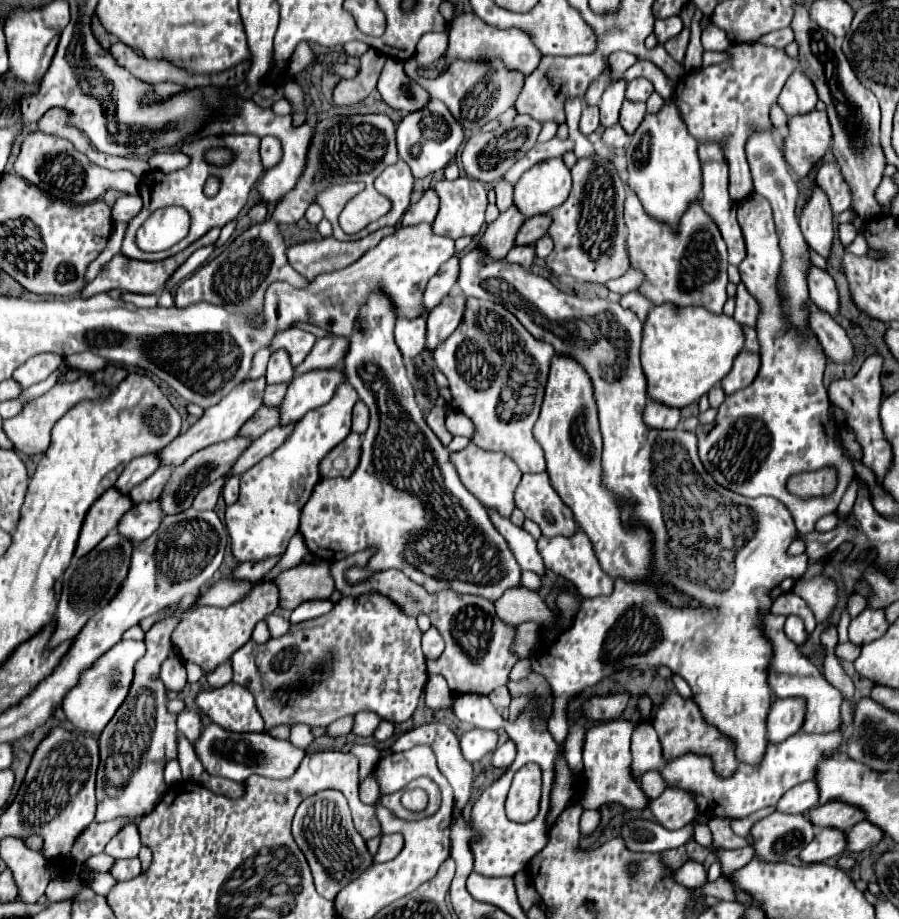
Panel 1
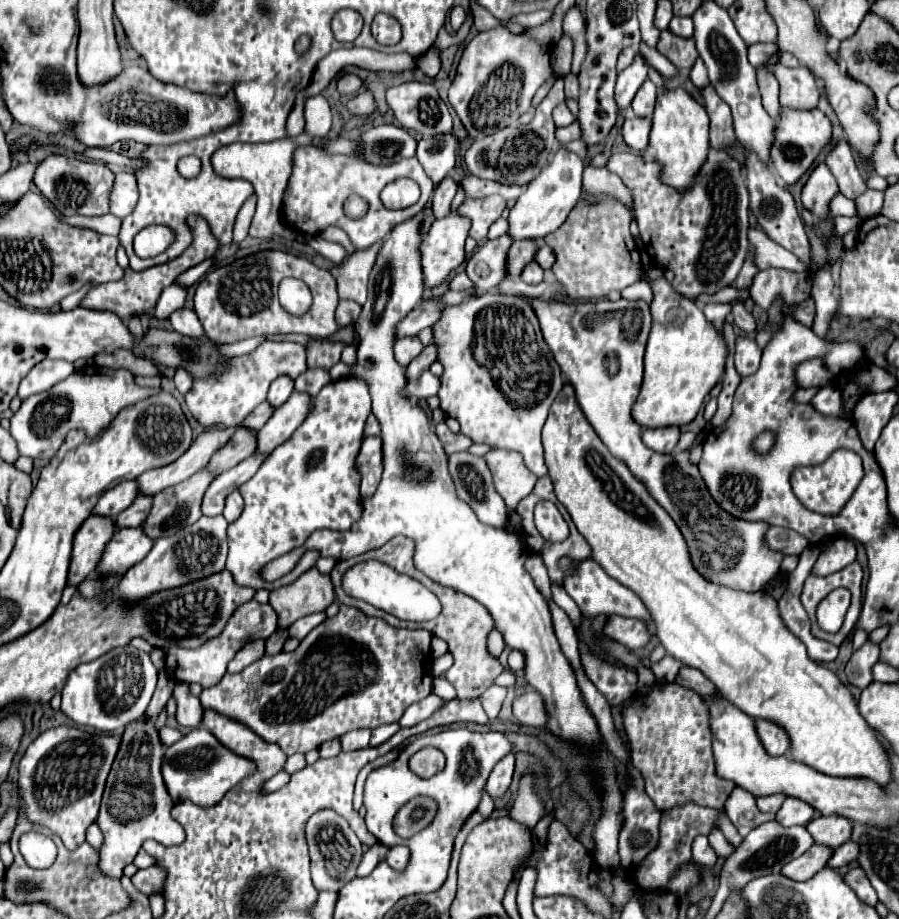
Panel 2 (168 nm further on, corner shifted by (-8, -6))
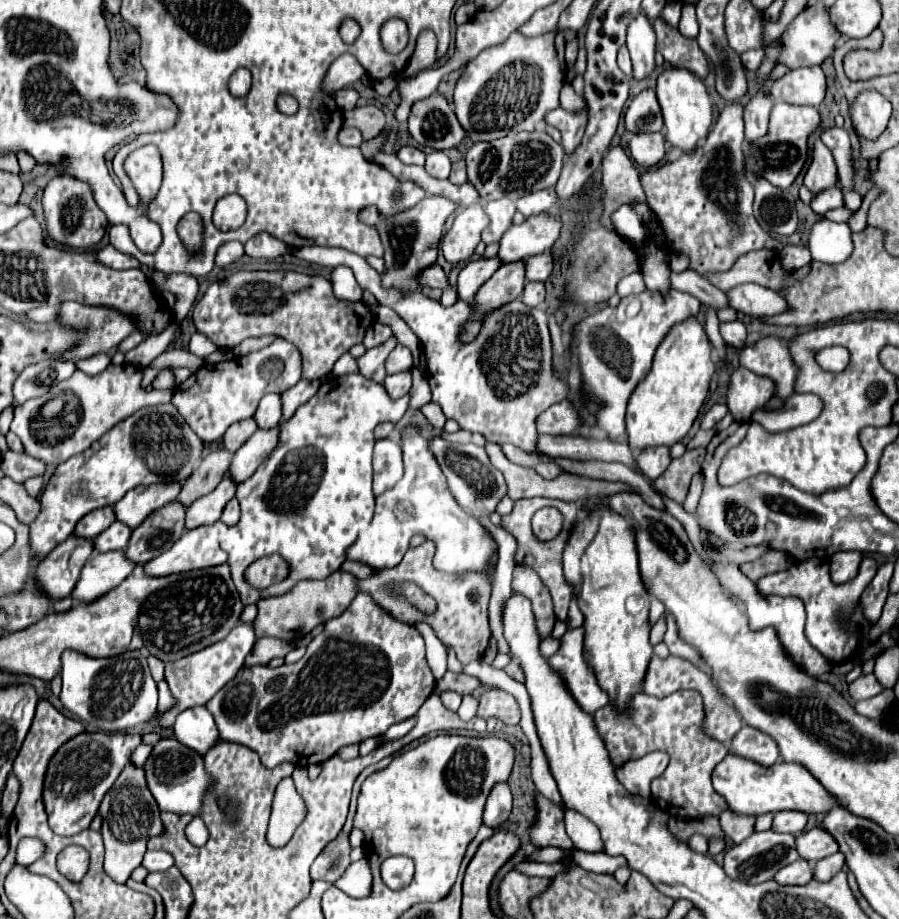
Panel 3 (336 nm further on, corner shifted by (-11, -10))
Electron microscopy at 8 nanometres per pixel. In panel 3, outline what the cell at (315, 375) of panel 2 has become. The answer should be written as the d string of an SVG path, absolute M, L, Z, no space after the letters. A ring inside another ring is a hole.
M301 379L295 387L291 387L289 391L285 391L281 397L283 397L283 419L291 419L293 413L297 411L297 407L305 405L311 397L317 395L319 391L319 381L307 381L307 379Z

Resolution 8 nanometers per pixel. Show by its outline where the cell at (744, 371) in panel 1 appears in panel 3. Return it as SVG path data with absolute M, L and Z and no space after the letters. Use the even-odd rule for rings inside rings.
M733 321L733 323L721 323L719 325L721 335L725 339L725 343L741 349L745 347L745 325L741 321Z

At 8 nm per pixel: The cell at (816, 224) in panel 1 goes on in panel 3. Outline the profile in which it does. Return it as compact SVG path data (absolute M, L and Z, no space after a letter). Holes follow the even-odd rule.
M817 139L813 147L813 161L805 173L805 187L817 195L837 185L837 169L831 151Z

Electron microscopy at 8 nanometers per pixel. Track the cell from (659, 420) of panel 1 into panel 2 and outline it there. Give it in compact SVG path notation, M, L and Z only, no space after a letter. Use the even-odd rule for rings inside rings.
M658 427L658 429L644 429L642 439L644 445L656 453L672 453L680 437L680 429L676 427Z

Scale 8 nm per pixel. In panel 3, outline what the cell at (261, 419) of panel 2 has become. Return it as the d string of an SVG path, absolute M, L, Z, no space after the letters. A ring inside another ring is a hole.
M251 417L251 419L245 419L245 421L239 421L239 423L235 423L235 425L231 425L229 429L227 429L227 433L223 435L223 443L225 443L225 449L229 449L229 451L237 451L253 433L255 433L255 429L257 429L257 425L255 425L255 419Z

